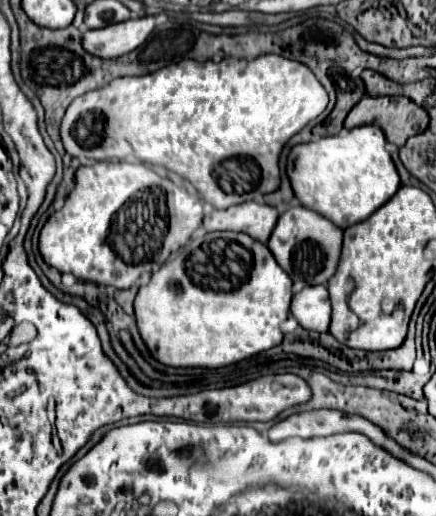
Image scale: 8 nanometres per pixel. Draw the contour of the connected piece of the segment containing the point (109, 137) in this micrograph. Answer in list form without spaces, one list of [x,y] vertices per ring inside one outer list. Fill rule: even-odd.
[[[261,55],[253,61],[245,61],[245,59],[233,59],[227,57],[219,63],[213,61],[205,61],[205,63],[197,63],[193,59],[183,59],[179,63],[167,65],[151,75],[143,75],[143,77],[119,77],[115,81],[111,81],[109,85],[89,91],[83,97],[77,97],[63,115],[59,133],[61,133],[61,141],[63,147],[69,155],[73,157],[87,157],[93,161],[105,161],[105,159],[127,159],[127,157],[135,157],[143,163],[151,163],[151,165],[161,165],[167,171],[173,171],[177,175],[181,175],[185,181],[189,181],[199,195],[203,197],[203,201],[211,203],[215,209],[227,209],[231,205],[239,205],[245,201],[255,201],[257,197],[265,195],[265,193],[273,193],[279,187],[279,153],[283,149],[283,145],[295,135],[299,133],[311,119],[319,117],[327,107],[327,91],[323,89],[323,85],[317,81],[317,77],[313,75],[313,71],[299,63],[299,61],[291,61],[285,59],[281,55]]]

